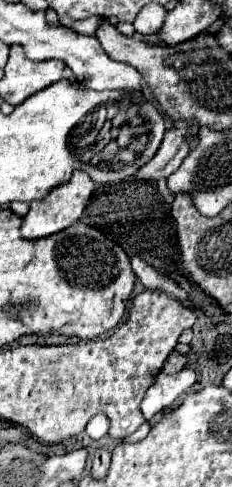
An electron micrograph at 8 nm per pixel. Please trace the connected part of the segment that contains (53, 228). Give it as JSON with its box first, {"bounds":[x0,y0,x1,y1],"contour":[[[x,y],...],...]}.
{"bounds":[20,170,94,240],"contour":[[[84,170],[74,172],[72,180],[54,188],[54,192],[50,192],[50,196],[46,196],[46,200],[40,200],[40,202],[36,200],[34,204],[30,204],[30,212],[24,216],[24,222],[20,228],[22,236],[28,240],[38,240],[38,238],[52,236],[56,232],[62,232],[64,228],[72,226],[82,216],[92,192],[94,192],[94,182],[90,180],[90,176]]]}

